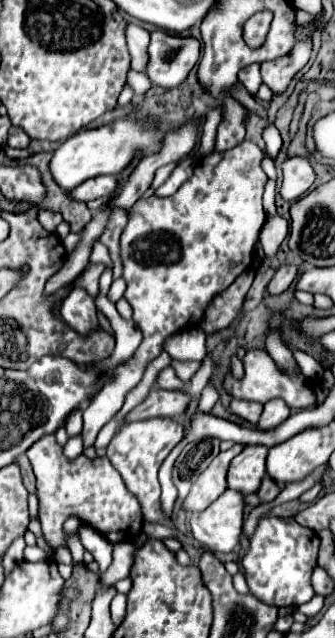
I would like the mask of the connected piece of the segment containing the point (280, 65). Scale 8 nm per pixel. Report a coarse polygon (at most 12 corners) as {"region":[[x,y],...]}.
{"region":[[297,43],[289,55],[261,63],[263,83],[285,93],[307,65],[311,43]]}

